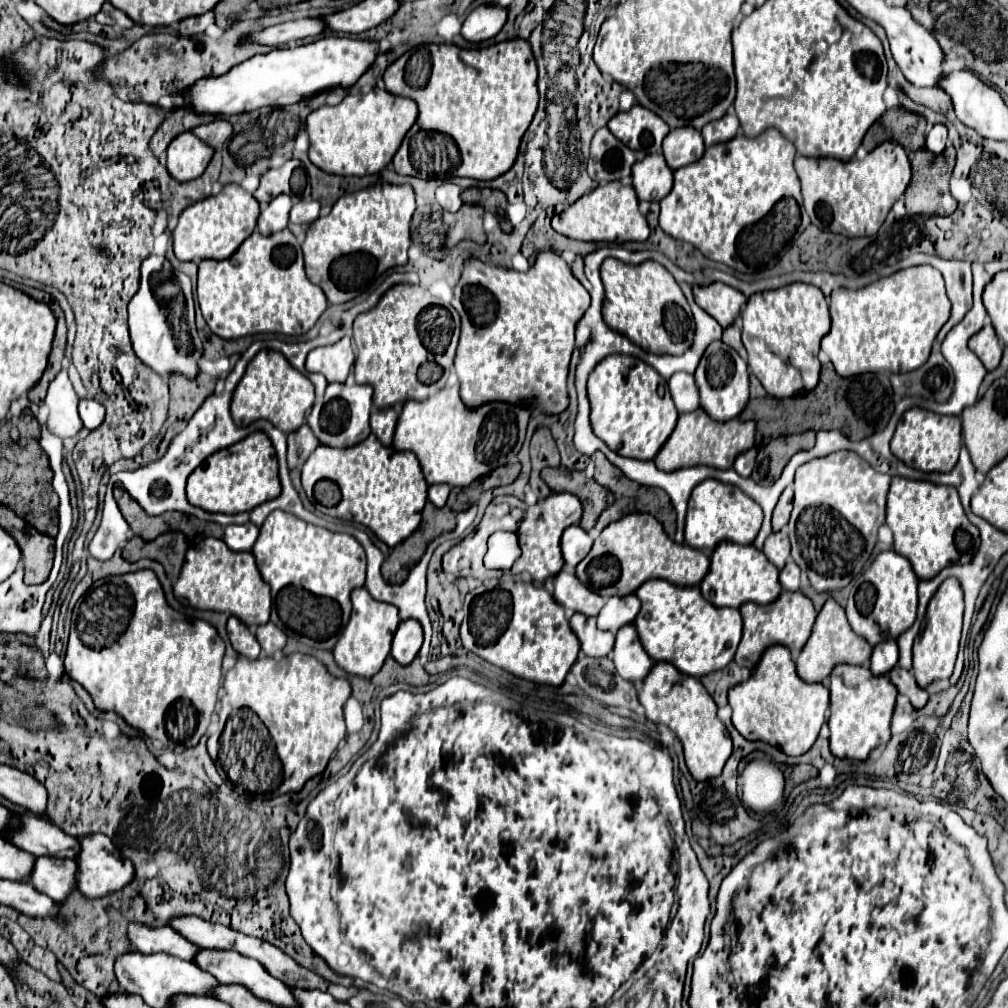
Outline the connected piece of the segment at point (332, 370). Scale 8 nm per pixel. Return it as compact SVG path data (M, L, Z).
M343 337L341 341L333 343L333 345L313 349L307 355L307 371L323 373L329 383L333 383L333 381L343 383L349 375L353 359L355 359L355 355L351 349L351 339Z

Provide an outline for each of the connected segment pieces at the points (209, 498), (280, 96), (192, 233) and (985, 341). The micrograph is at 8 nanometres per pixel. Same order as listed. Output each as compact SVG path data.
M263 431L213 453L187 479L187 501L209 513L243 513L281 493L275 449Z
M323 37L295 49L279 47L265 55L255 55L247 59L219 79L201 79L191 91L183 93L183 99L187 107L199 113L213 115L235 115L243 111L255 111L265 105L283 107L335 87L347 89L355 85L357 79L373 65L377 53L377 41L347 37Z
M225 185L219 195L189 205L173 229L173 253L179 261L229 259L235 249L255 231L259 217L257 199L239 185Z
M987 323L979 333L975 333L969 339L969 349L981 359L987 371L993 371L1001 361L1001 343L995 335L995 329L991 323Z

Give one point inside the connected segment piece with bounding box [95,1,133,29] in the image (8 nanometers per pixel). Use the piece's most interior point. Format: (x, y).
(108, 15)

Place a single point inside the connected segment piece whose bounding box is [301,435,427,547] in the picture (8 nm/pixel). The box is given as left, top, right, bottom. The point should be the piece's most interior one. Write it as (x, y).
(383, 489)

